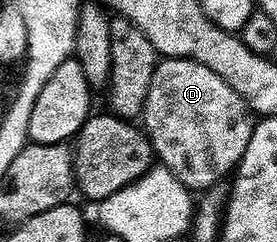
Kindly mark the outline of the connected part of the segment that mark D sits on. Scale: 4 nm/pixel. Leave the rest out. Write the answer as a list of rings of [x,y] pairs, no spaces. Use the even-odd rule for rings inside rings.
[[[161,57],[154,68],[154,76],[150,80],[150,92],[146,92],[146,104],[142,111],[142,129],[147,134],[155,157],[178,180],[187,186],[189,191],[203,192],[209,186],[215,186],[227,179],[240,165],[240,157],[246,152],[246,144],[250,144],[250,136],[254,125],[254,111],[206,64],[198,64],[189,58]]]

